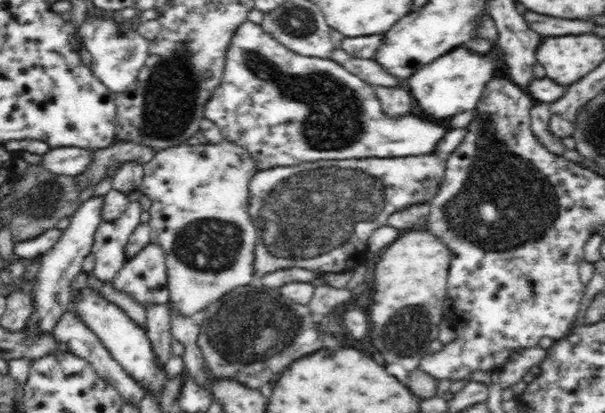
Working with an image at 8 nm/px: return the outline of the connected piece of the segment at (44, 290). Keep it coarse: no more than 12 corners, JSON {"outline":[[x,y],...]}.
{"outline":[[104,197],[79,204],[40,256],[24,330],[50,335],[71,307]]}

